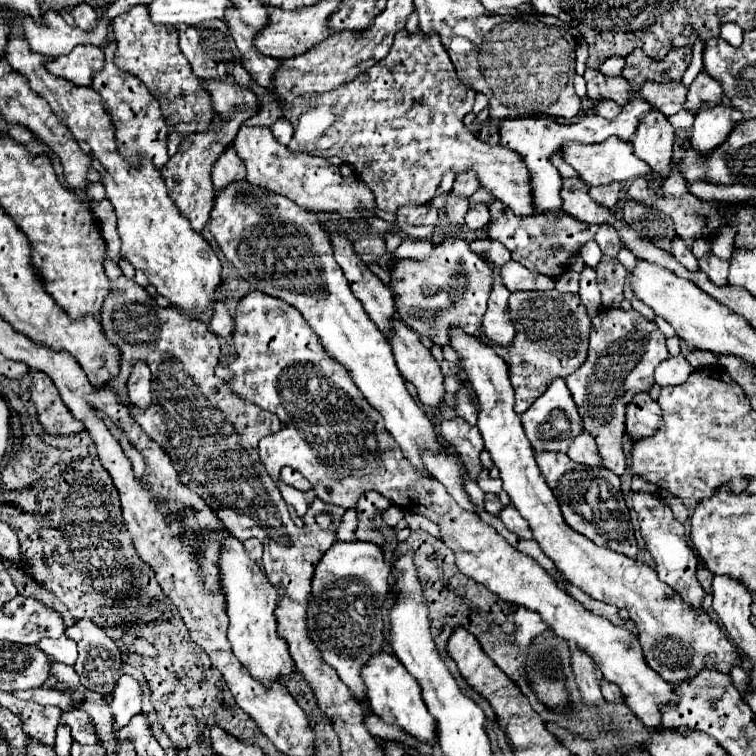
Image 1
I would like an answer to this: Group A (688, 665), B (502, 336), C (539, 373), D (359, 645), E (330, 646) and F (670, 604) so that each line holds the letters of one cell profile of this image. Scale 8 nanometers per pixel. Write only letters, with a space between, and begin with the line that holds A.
A F
B
C
D E

